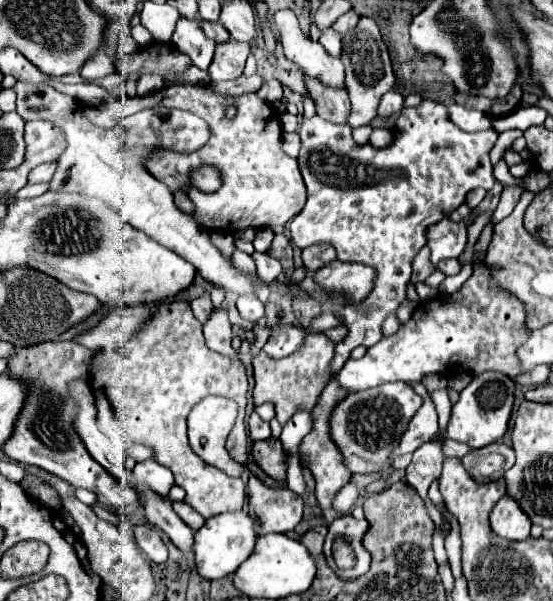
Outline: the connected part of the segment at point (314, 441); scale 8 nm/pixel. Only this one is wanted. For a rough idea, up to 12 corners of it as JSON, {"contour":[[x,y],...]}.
{"contour":[[331,378],[313,408],[313,430],[299,460],[317,482],[317,504],[329,510],[351,480],[333,438],[329,414],[349,392]]}

